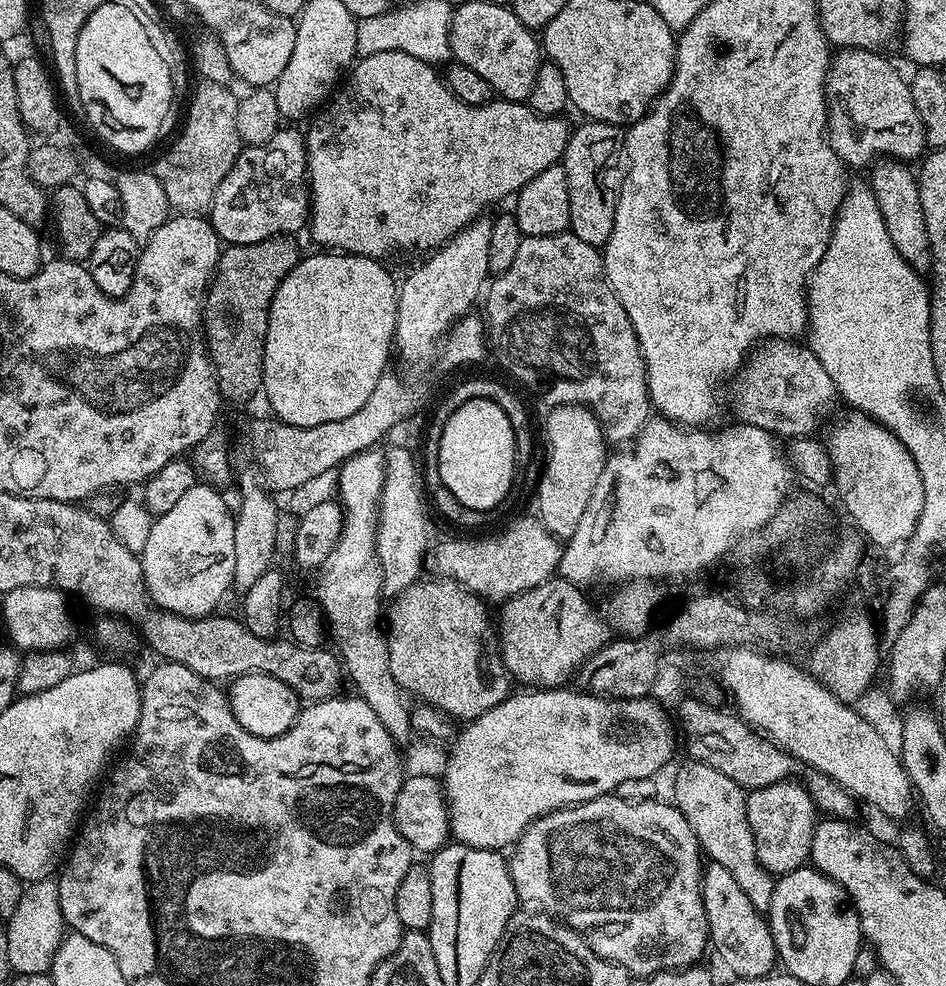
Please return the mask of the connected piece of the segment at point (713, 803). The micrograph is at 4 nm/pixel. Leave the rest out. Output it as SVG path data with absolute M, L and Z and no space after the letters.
M689 759L687 763L676 772L671 799L686 822L690 822L690 830L694 830L698 838L701 853L711 863L726 866L726 870L734 874L734 882L742 886L746 898L750 898L750 906L757 908L761 914L767 913L777 877L758 862L754 836L750 834L750 822L746 818L745 789L726 778L726 774L718 774L714 766L706 766L694 759Z

